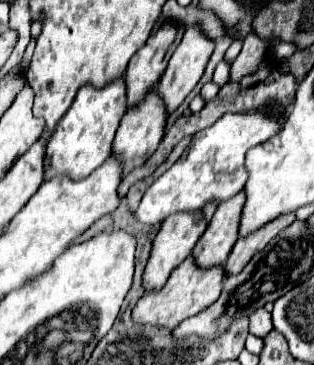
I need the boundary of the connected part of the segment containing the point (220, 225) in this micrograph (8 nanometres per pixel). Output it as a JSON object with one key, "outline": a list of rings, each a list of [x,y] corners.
{"outline":[[[239,192],[231,200],[219,204],[207,230],[203,232],[191,254],[195,258],[195,264],[199,264],[201,268],[215,268],[225,264],[227,254],[237,242],[243,198],[243,192]]]}

